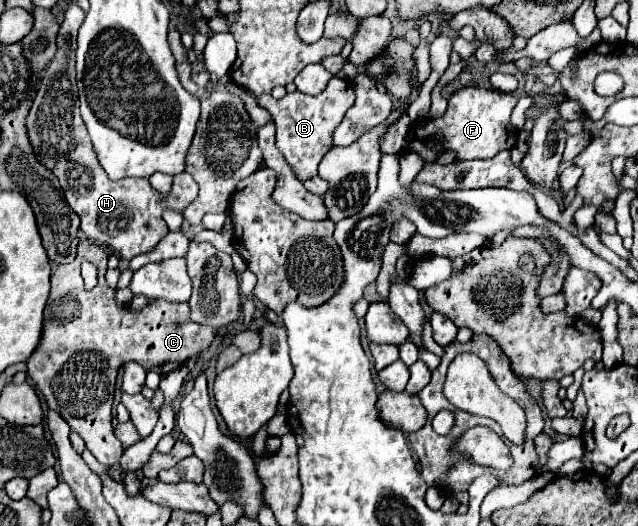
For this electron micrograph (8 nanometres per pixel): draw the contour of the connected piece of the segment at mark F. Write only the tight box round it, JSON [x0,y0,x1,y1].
[407,88,517,162]

